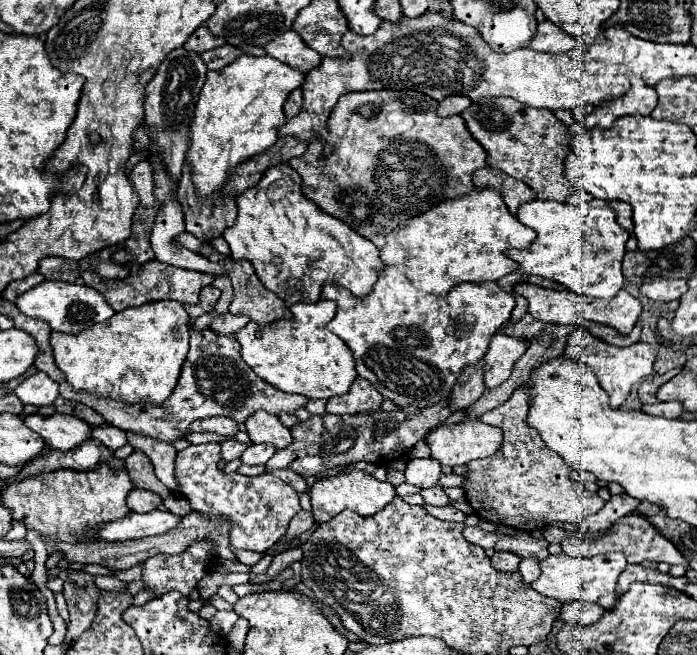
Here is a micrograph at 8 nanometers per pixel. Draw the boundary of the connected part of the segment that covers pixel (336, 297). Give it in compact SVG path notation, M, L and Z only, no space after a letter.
M404 266L384 268L372 294L366 298L356 298L346 288L332 282L324 284L322 298L328 298L338 306L336 316L332 322L328 322L328 328L352 350L358 376L366 378L384 398L402 408L428 408L446 400L462 370L470 364L478 364L484 358L492 336L510 320L514 310L514 296L504 292L496 282L458 284L446 298L436 298L416 290L406 278Z

